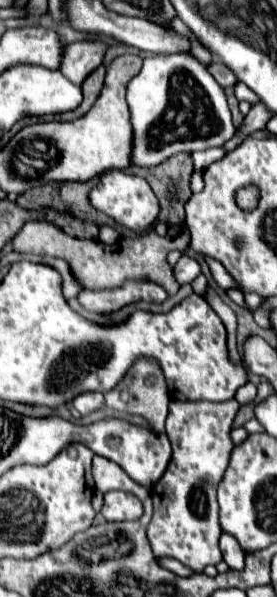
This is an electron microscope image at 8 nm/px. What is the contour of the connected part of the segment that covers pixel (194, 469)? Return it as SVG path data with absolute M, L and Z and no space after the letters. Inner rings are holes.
M235 399L223 403L169 403L165 433L171 441L173 453L167 471L151 489L155 513L147 527L147 539L155 559L171 557L195 569L197 573L201 573L207 565L217 565L221 561L217 485L235 447L229 433L237 411L239 403Z

